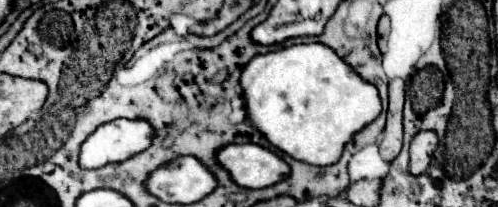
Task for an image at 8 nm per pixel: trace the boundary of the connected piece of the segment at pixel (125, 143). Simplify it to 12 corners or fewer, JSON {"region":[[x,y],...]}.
{"region":[[115,119],[81,145],[79,163],[99,169],[145,151],[153,125]]}

